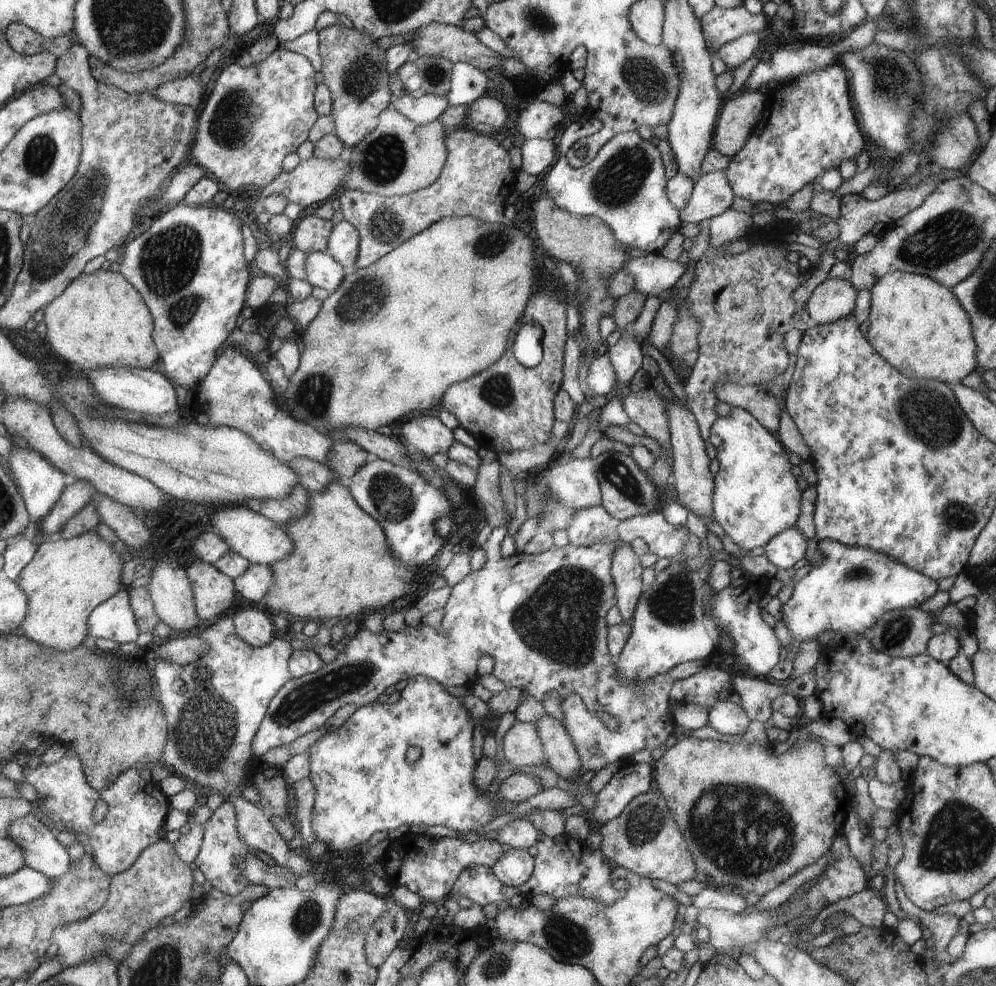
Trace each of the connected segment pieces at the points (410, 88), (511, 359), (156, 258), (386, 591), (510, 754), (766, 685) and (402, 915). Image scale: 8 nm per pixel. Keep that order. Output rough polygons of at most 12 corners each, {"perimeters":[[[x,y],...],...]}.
{"perimeters":[[[413,57],[398,70],[413,97],[448,96],[454,64]],[[553,291],[525,317],[544,332],[538,366],[509,346],[450,386],[442,406],[498,455],[551,437],[566,312]],[[176,203],[119,271],[191,391],[238,324],[242,220]],[[341,479],[287,522],[262,600],[290,620],[383,610],[416,569]],[[516,720],[502,740],[518,768],[546,766],[536,723]],[[733,679],[733,690],[750,720],[766,723],[786,683]],[[394,900],[366,936],[377,969],[404,938],[406,907]]]}

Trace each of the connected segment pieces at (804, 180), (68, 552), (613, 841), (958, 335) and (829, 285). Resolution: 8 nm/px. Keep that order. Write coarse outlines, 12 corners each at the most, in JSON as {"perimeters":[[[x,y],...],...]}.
{"perimeters":[[[840,63],[779,82],[724,171],[777,208],[866,148]],[[94,531],[46,540],[17,580],[19,633],[82,645],[122,591],[120,554]],[[665,796],[605,822],[600,850],[680,885],[700,871]],[[894,271],[866,337],[895,369],[954,385],[979,364],[953,289]],[[828,277],[808,298],[820,326],[854,312],[850,280]]]}

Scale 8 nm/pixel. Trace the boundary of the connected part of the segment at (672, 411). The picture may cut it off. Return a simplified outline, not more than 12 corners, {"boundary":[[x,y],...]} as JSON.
{"boundary":[[667,401],[680,504],[713,519],[715,476],[696,415]]}

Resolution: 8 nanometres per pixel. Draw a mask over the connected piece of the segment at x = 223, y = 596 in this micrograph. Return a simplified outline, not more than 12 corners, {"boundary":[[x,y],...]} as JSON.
{"boundary":[[196,559],[186,572],[203,623],[234,606],[234,584]]}

